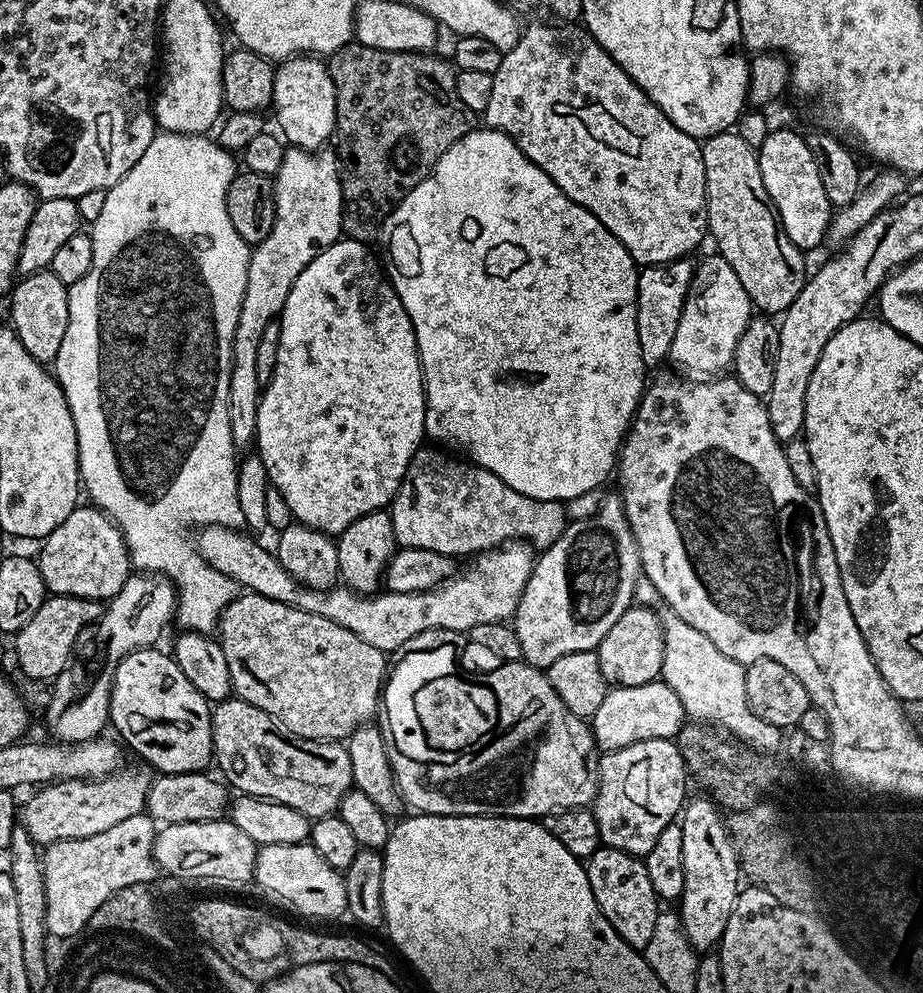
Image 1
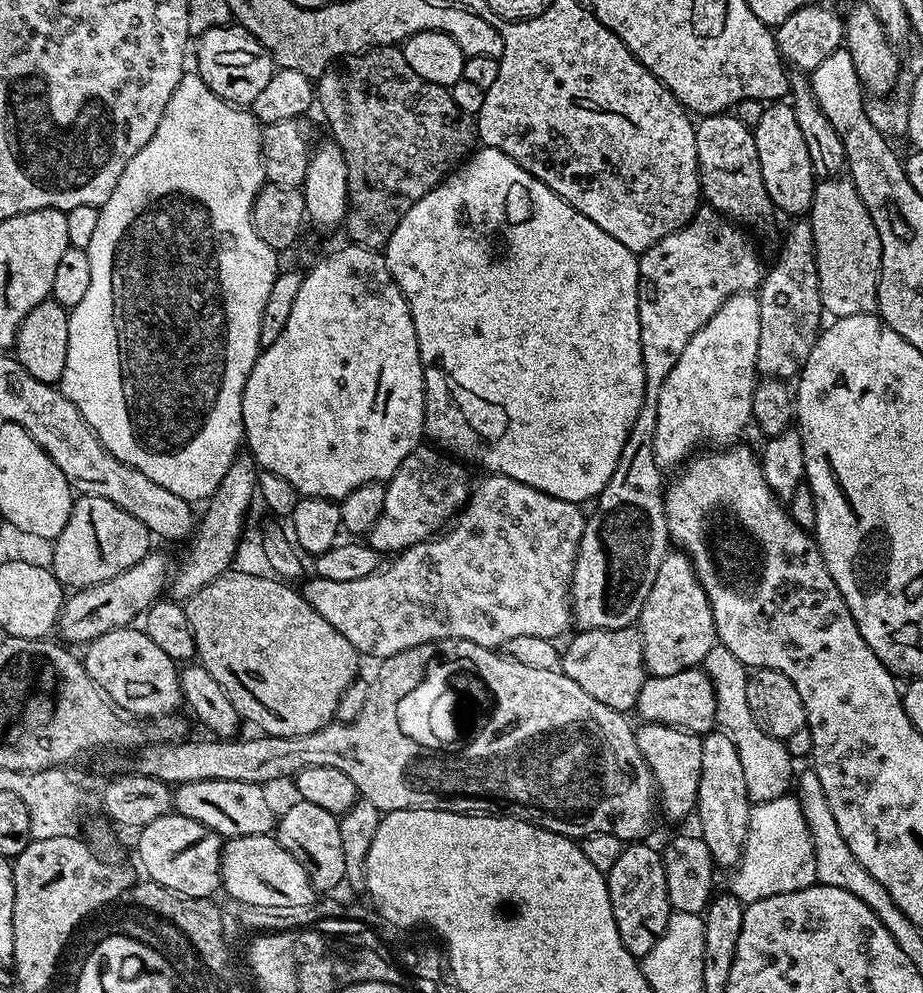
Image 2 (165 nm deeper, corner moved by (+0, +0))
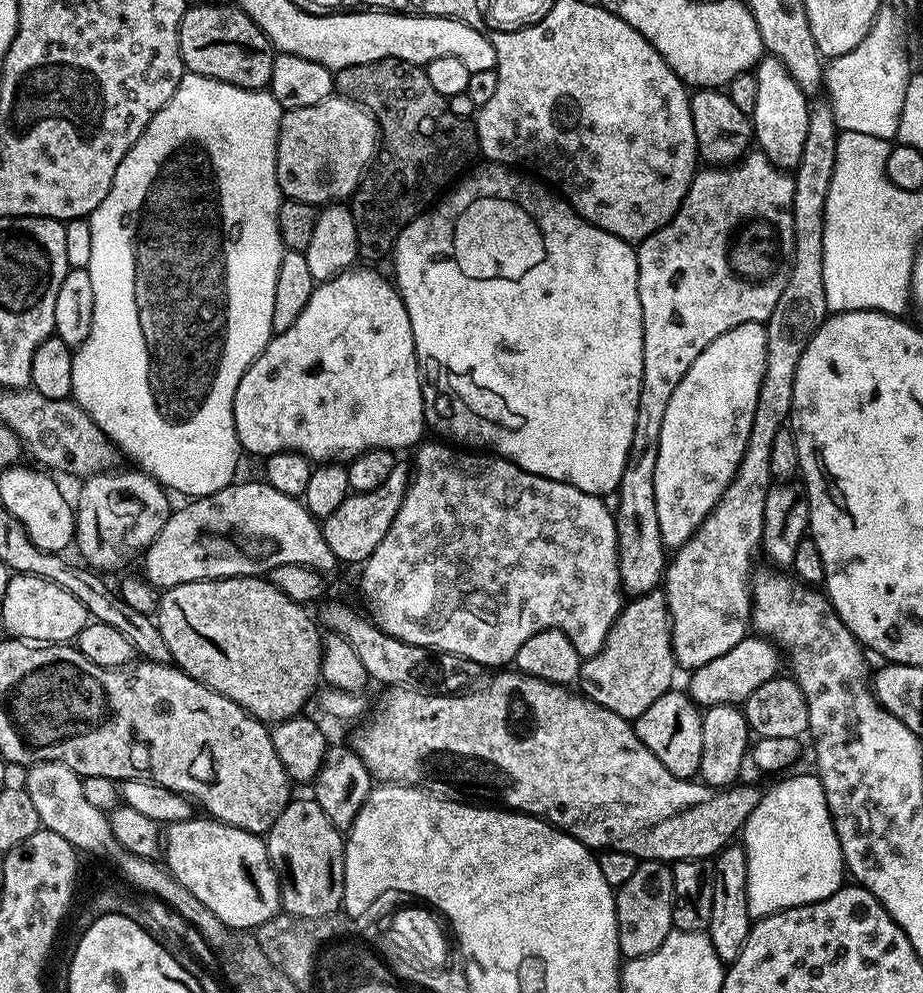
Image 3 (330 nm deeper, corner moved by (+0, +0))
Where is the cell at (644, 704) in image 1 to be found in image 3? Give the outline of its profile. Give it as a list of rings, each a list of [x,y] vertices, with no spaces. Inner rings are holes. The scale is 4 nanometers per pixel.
[[[749,634],[745,636],[742,642],[738,642],[738,646],[734,646],[734,650],[722,654],[722,658],[714,658],[714,662],[706,662],[706,666],[695,669],[689,675],[692,677],[688,680],[686,691],[701,709],[713,708],[719,704],[735,704],[740,706],[750,698],[758,686],[762,686],[764,682],[770,682],[771,679],[778,676],[778,673],[781,671],[779,670],[780,664],[782,668],[782,653],[771,640],[765,640],[756,634]]]

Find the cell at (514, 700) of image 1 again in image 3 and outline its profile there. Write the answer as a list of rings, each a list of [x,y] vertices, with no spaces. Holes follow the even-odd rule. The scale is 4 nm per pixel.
[[[500,670],[493,676],[496,676],[493,680],[488,680],[477,688],[469,687],[459,694],[429,694],[415,692],[412,688],[388,688],[385,696],[377,702],[376,709],[372,714],[370,712],[367,715],[368,722],[361,723],[359,725],[361,728],[353,734],[350,741],[352,751],[368,767],[368,771],[377,781],[411,784],[424,788],[427,792],[433,792],[436,796],[445,796],[447,800],[475,802],[480,806],[503,806],[508,810],[538,816],[547,824],[570,833],[575,840],[582,842],[590,849],[625,851],[626,854],[636,856],[639,861],[675,862],[677,860],[707,860],[715,857],[716,853],[721,852],[737,839],[738,833],[750,818],[754,806],[758,806],[762,795],[761,789],[751,788],[743,782],[737,782],[727,788],[713,788],[692,778],[683,780],[670,774],[670,770],[666,770],[666,766],[662,766],[662,762],[658,762],[658,758],[654,758],[654,754],[646,750],[646,746],[638,738],[635,727],[629,721],[614,714],[614,710],[606,710],[606,706],[598,706],[598,702],[589,700],[579,691],[569,690],[562,684],[551,684],[542,678],[525,676],[519,670]]]

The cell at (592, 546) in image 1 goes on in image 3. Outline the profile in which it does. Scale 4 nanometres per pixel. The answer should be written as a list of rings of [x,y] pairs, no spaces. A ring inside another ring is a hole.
[[[752,150],[744,159],[731,166],[708,166],[697,171],[690,186],[686,190],[686,198],[680,204],[680,209],[654,234],[639,241],[636,248],[638,262],[638,298],[642,302],[642,326],[644,327],[644,369],[642,370],[642,390],[638,398],[638,418],[634,418],[634,438],[628,451],[628,461],[622,474],[622,482],[615,497],[614,515],[616,517],[616,533],[618,534],[618,562],[620,563],[620,583],[623,591],[629,597],[635,598],[643,592],[653,591],[661,583],[666,567],[666,549],[662,542],[662,530],[658,530],[658,510],[654,506],[654,462],[658,462],[658,442],[662,438],[662,422],[666,418],[666,410],[670,407],[670,398],[674,390],[678,390],[678,382],[694,366],[694,358],[718,338],[718,334],[726,334],[726,330],[734,330],[734,326],[742,326],[742,322],[758,322],[764,324],[774,314],[774,306],[778,306],[778,298],[782,298],[782,290],[786,290],[786,282],[792,273],[794,252],[794,182],[787,171],[771,164],[759,150]]]

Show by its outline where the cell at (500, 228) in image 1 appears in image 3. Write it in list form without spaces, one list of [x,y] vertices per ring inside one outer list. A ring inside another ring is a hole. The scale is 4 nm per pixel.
[[[488,162],[483,166],[485,168],[477,172],[469,171],[439,203],[414,217],[400,231],[394,245],[394,283],[406,306],[406,314],[410,314],[410,330],[414,334],[416,360],[420,364],[424,390],[424,423],[440,435],[437,437],[453,445],[468,450],[487,450],[503,460],[514,462],[530,474],[538,474],[554,482],[566,482],[586,494],[607,497],[607,492],[615,493],[622,482],[642,390],[644,327],[642,302],[638,298],[636,248],[629,241],[584,220],[567,200],[539,179],[502,164]]]

